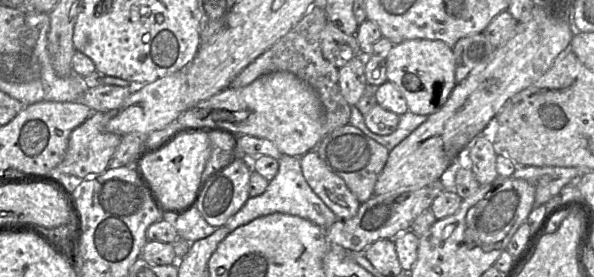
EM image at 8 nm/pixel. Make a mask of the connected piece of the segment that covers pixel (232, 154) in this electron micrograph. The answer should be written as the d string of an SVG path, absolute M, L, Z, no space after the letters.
M210 132L211 154L202 173L201 181L198 190L201 191L206 181L227 167L236 156L236 135L225 134L221 132Z

